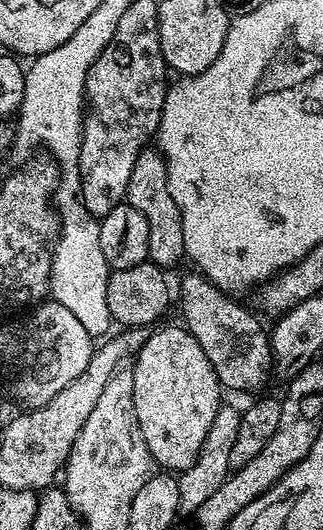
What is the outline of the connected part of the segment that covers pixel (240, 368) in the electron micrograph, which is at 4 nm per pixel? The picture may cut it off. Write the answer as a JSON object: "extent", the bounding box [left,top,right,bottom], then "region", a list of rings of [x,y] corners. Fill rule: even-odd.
{"extent":[180,273,273,391],"region":[[[191,273],[180,279],[180,311],[184,314],[183,326],[187,327],[189,333],[202,345],[202,353],[214,365],[214,373],[218,377],[221,388],[232,391],[256,391],[268,379],[268,371],[273,370],[272,344],[269,332],[263,327],[246,308],[240,303],[235,303],[233,296],[227,291],[221,291],[215,287],[205,275]]]}

